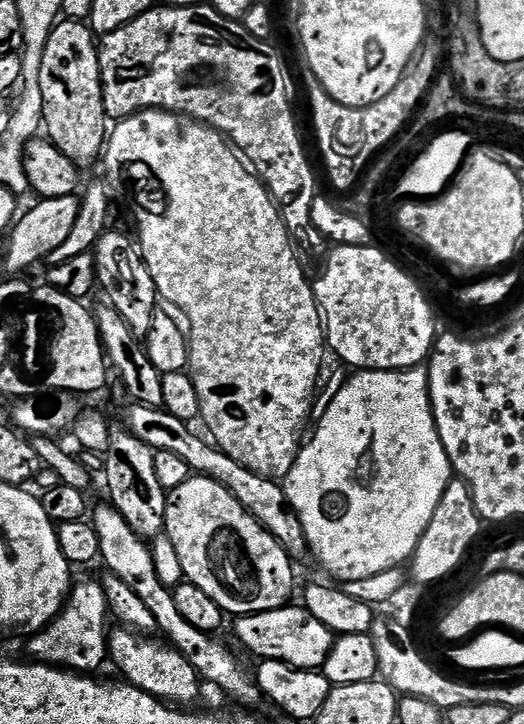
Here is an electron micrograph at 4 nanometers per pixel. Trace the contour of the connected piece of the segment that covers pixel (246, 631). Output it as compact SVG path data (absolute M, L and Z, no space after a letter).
M294 605L241 616L235 621L234 630L239 640L259 659L282 661L300 669L321 669L332 652L336 636L307 608Z

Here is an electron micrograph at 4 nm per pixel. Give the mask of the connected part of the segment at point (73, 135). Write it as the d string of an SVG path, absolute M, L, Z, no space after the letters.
M66 18L62 21L59 21L55 28L52 29L50 38L47 40L47 46L44 53L44 62L38 69L38 76L40 76L40 84L38 84L38 90L43 94L43 125L47 137L52 141L52 144L55 145L56 148L62 150L62 152L66 154L66 156L69 157L70 160L74 162L78 168L86 170L86 167L92 165L95 160L97 163L97 160L103 153L103 149L108 137L108 125L106 126L106 123L108 123L108 117L105 114L104 90L101 86L100 51L97 48L96 36L91 27L87 23L78 20L70 20Z

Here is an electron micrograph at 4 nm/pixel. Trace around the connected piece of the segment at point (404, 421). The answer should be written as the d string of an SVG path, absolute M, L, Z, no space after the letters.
M427 367L404 368L401 372L360 370L352 374L352 377L337 390L336 397L328 404L328 409L321 414L320 421L316 424L316 433L313 434L312 441L310 440L311 436L301 447L290 474L283 477L282 487L290 506L301 520L315 562L317 560L341 585L357 582L358 579L370 578L372 575L382 574L383 571L403 565L416 551L426 526L430 526L430 518L434 518L434 510L438 510L438 502L446 486L454 479L452 464L448 460L446 450L442 446L442 438L438 434L438 426L434 422L432 403L428 397Z

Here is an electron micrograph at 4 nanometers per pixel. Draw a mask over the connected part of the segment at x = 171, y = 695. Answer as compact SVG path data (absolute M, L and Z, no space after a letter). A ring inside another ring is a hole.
M116 626L108 638L111 663L120 667L127 683L141 688L155 700L163 700L169 706L192 706L200 696L202 681L199 674L186 662L179 649L152 634L135 631L129 627ZM118 627L118 628L116 628ZM157 638L157 640L155 640Z

